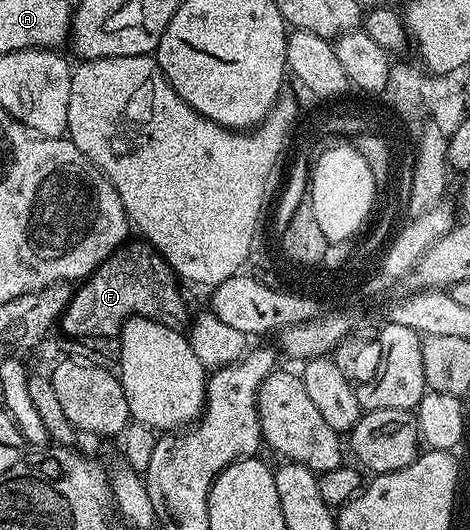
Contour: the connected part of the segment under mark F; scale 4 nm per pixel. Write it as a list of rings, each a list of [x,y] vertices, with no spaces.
[[[164,255],[159,261],[153,261],[153,277],[115,277],[111,271],[105,271],[103,263],[74,288],[73,305],[68,305],[61,316],[69,317],[69,321],[61,321],[61,331],[69,338],[95,341],[99,337],[118,336],[123,322],[136,315],[157,321],[174,331],[183,331],[188,326],[189,313],[187,315],[187,303],[179,288],[180,280]]]

